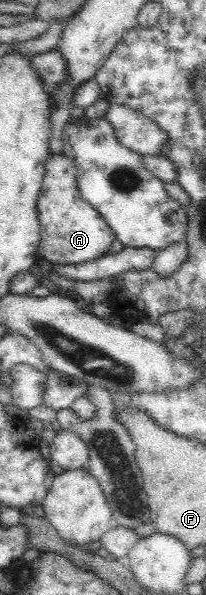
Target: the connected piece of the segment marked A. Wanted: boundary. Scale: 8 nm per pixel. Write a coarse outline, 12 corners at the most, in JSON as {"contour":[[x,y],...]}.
{"contour":[[51,154],[37,201],[37,253],[53,264],[108,254],[113,230]]}

